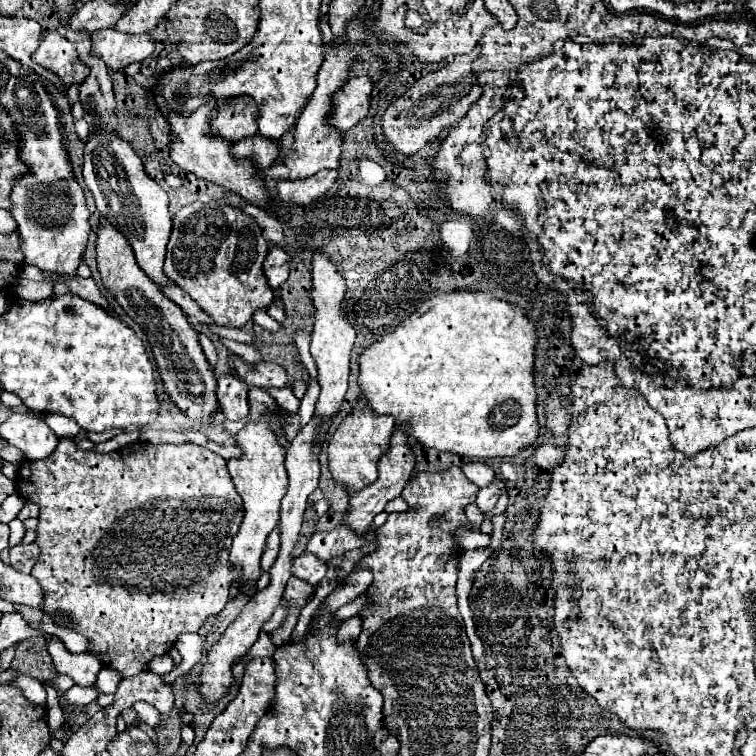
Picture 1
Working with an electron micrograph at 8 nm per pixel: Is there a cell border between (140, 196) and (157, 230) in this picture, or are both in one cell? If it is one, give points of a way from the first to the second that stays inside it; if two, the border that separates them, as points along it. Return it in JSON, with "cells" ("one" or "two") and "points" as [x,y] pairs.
{"cells":"one","points":[[148,213]]}

